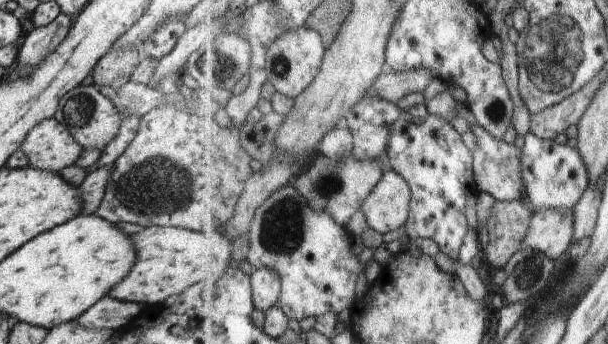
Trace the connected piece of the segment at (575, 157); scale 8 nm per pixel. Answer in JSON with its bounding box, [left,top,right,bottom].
[524,133,592,211]

